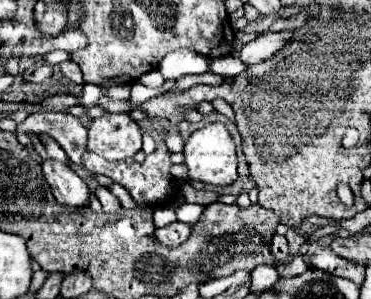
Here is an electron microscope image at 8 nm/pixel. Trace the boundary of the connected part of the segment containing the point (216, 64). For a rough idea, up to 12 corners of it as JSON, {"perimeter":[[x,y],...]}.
{"perimeter":[[233,56],[209,58],[209,72],[237,76],[245,70]]}

